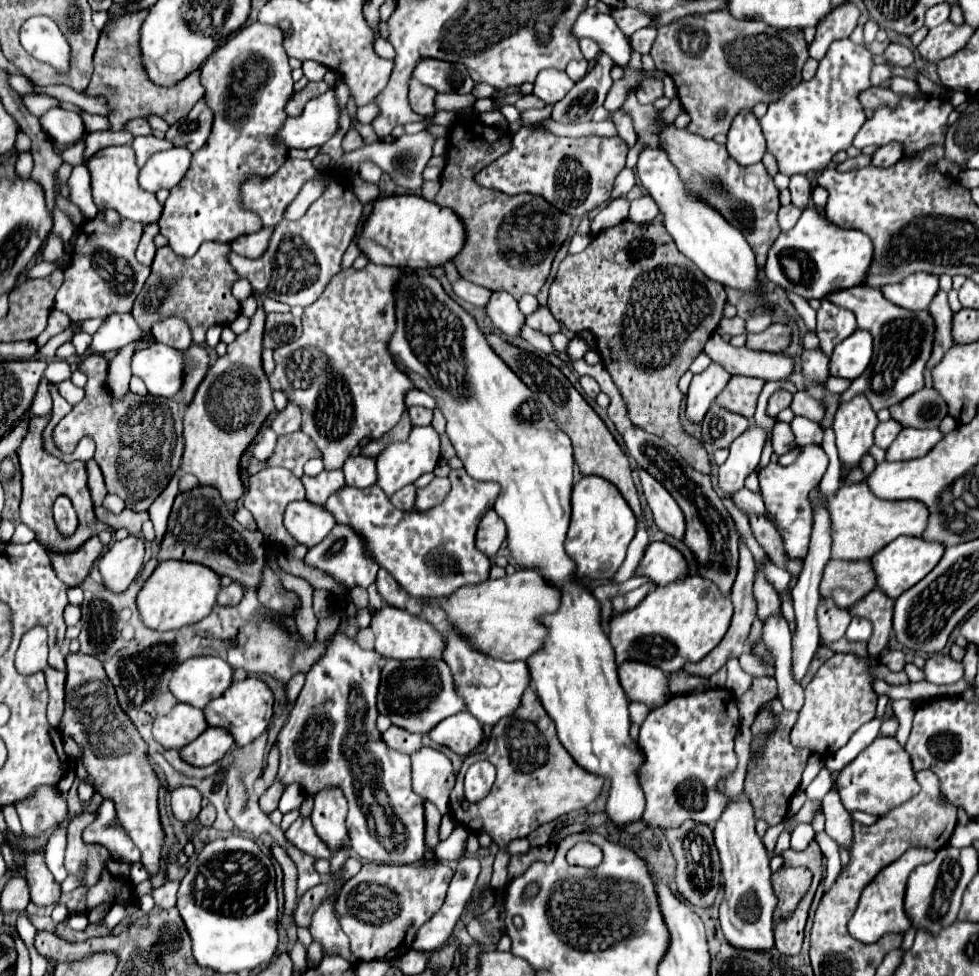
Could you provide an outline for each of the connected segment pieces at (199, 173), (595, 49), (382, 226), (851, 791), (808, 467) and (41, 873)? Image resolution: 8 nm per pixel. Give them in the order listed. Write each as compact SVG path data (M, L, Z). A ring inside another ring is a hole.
M253 22L241 28L237 34L229 36L227 42L221 44L203 64L201 76L205 86L205 102L215 112L213 130L207 144L193 154L191 168L181 180L181 184L171 190L167 202L163 204L163 214L157 222L161 234L169 240L169 246L179 256L193 256L197 248L207 240L231 244L235 238L253 234L263 228L259 216L255 216L255 212L243 206L241 188L245 184L245 176L273 176L287 158L287 146L277 138L277 132L283 126L283 120L287 118L285 104L293 94L293 78L281 40L283 32L279 28Z
M583 38L583 40L579 40L579 44L581 44L581 52L583 52L585 60L593 60L593 58L601 52L601 50L599 50L599 44L595 44L595 40L591 42L591 40Z
M385 196L375 202L373 214L365 222L365 230L359 236L359 248L371 262L383 266L399 266L413 270L427 270L451 262L451 256L463 248L467 232L463 232L463 220L451 212L451 208L439 208L435 202L423 196Z
M877 736L849 766L845 766L837 778L837 790L843 806L849 812L861 810L873 816L883 816L891 808L903 804L915 792L919 792L919 784L915 780L911 758L905 748L889 736Z
M803 446L799 458L789 464L769 464L759 472L759 486L763 492L763 500L767 512L775 516L777 528L785 540L785 552L791 558L803 558L807 554L807 544L812 530L812 508L809 501L809 492L819 484L821 476L825 474L829 459L821 446Z
M31 856L27 860L27 868L29 868L27 880L29 880L29 890L31 890L31 902L39 908L59 904L61 886L53 880L51 872L47 870L45 858L43 856Z

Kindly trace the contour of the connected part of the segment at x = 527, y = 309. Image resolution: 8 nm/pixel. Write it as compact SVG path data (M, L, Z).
M523 296L523 298L519 300L519 308L521 308L521 312L523 312L525 316L529 316L529 314L533 314L533 312L539 308L539 302L537 302L535 296Z

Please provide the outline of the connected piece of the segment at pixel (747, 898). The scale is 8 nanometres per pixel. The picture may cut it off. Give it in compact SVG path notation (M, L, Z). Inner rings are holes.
M739 794L729 800L725 812L721 814L713 828L713 834L721 858L721 876L725 884L725 898L719 906L719 922L723 936L733 948L751 952L769 952L775 946L773 912L777 896L771 882L769 854L755 832L753 808L745 794Z

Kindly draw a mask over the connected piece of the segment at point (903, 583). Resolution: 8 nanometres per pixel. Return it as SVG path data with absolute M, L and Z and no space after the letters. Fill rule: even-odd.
M899 536L897 540L887 544L883 550L879 550L871 558L875 574L877 574L877 586L895 600L905 590L909 590L919 580L923 580L939 564L943 552L945 552L945 544L929 542L929 540L923 540L921 536Z

